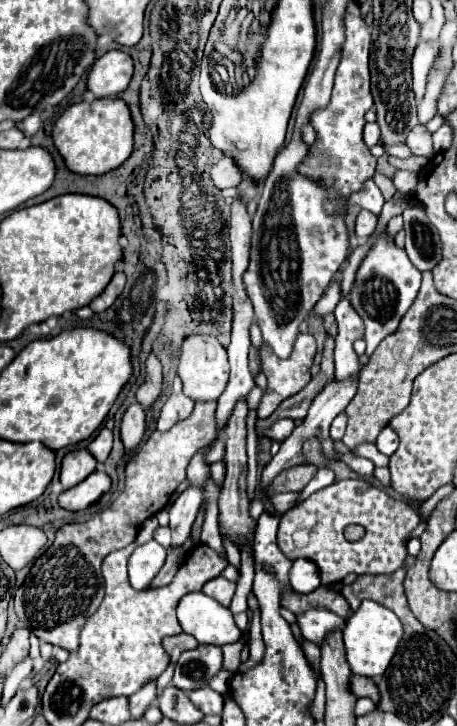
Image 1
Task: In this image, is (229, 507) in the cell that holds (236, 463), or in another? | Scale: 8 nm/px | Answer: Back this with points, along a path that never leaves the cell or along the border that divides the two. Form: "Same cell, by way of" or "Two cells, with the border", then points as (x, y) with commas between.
Same cell, by way of (234, 485)

